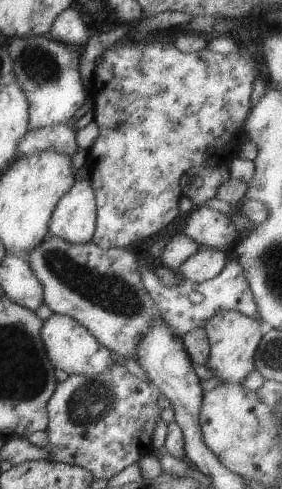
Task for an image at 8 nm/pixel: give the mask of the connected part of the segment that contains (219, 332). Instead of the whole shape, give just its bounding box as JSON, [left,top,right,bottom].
[204,310,262,383]

